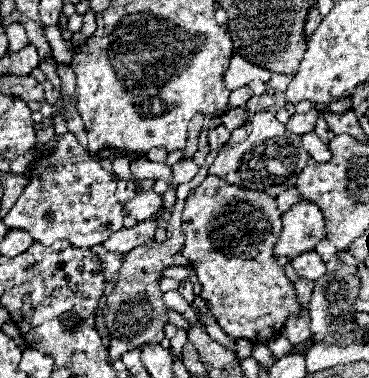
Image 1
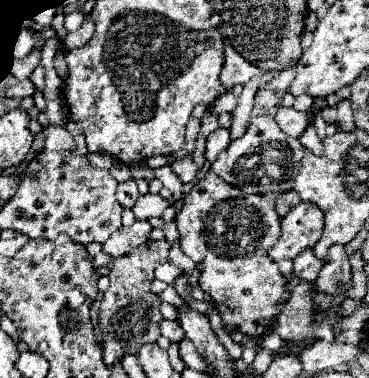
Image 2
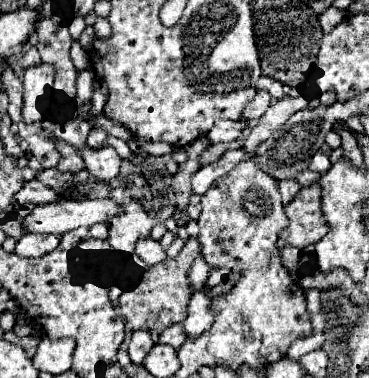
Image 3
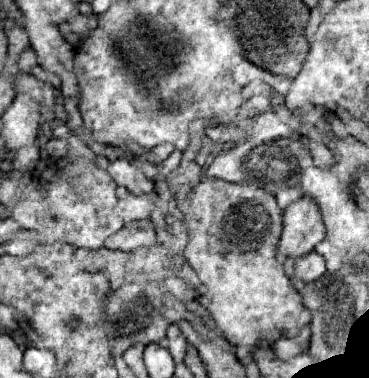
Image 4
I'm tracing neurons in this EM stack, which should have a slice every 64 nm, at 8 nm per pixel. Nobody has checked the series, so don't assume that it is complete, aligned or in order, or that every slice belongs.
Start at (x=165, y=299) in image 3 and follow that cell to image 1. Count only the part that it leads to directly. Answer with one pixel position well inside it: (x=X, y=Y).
(x=135, y=313)

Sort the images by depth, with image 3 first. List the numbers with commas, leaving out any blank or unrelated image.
3, 4, 1, 2

